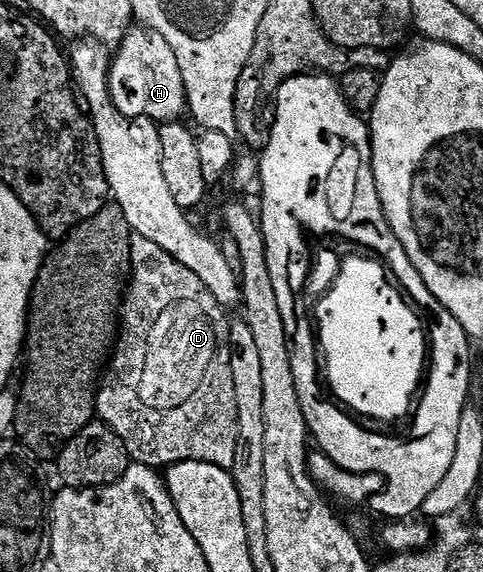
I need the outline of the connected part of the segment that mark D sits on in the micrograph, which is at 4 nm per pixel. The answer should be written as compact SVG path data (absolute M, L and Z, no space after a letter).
M134 237L131 244L131 260L133 261L131 277L127 282L123 309L119 315L119 337L97 391L97 414L100 421L110 426L121 437L134 463L154 468L168 468L176 462L203 462L209 468L232 471L237 451L237 409L235 408L235 380L231 380L230 319L225 318L226 307L217 303L215 296L211 296L203 280L199 280L199 276L195 276L191 268L179 264L179 260L163 252L159 244L151 244L151 240Z

